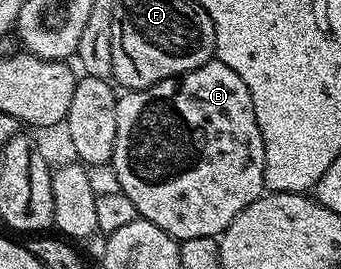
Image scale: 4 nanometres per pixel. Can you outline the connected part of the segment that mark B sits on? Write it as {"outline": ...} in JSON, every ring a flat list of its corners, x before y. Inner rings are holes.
{"outline":[[217,59,205,61,200,67,196,67,187,73,181,73,178,77,169,77,160,83,156,83,147,89,136,89,126,91,117,98,116,107,116,141,115,151,112,160,112,168,121,196,126,196,130,200,130,205,135,209,137,216,144,221,156,223,156,227,164,230,169,237,181,243,188,239,200,239,201,237,217,238,252,203,257,197,264,193,264,139,260,135,260,127,256,123,256,111,252,107,252,95,248,95,248,87,244,87,244,79,232,71,224,62]]}

